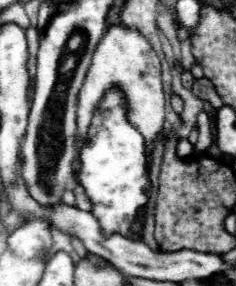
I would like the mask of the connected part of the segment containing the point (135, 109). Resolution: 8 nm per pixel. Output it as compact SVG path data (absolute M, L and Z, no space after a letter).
M122 23L108 27L106 35L102 37L102 41L98 43L98 47L94 51L88 75L80 89L80 95L78 95L78 149L82 147L92 113L96 111L104 91L112 85L118 85L124 91L126 103L128 103L128 121L146 137L148 153L152 153L154 141L164 125L164 90L160 59L154 53L148 39L138 29L124 27Z

